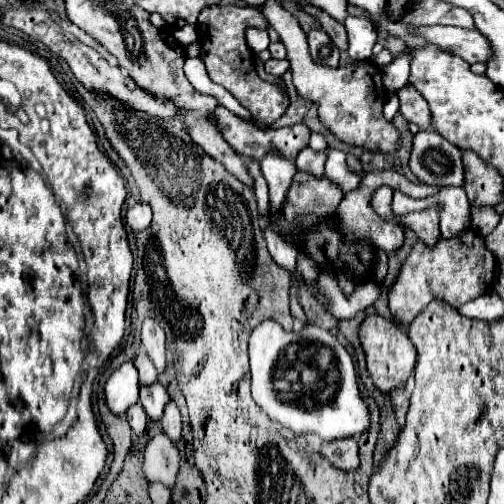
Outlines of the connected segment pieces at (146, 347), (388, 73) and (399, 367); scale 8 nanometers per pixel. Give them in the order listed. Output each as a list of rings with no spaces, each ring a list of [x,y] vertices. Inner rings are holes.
[[[148,318],[142,324],[142,350],[150,356],[154,362],[158,374],[164,374],[166,370],[166,336],[160,324],[156,320]]]
[[[404,50],[402,54],[396,56],[396,60],[388,68],[382,70],[382,82],[388,92],[396,92],[408,84],[410,62],[412,62],[412,52]]]
[[[372,312],[362,320],[358,336],[366,354],[366,368],[374,386],[384,394],[390,394],[392,390],[404,386],[416,366],[416,348],[410,342],[408,334],[392,320],[386,320],[384,316]]]

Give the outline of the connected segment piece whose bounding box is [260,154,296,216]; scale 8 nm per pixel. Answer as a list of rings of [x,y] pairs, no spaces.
[[[270,154],[264,158],[264,164],[260,164],[260,168],[270,186],[270,214],[276,216],[282,210],[282,202],[292,176],[296,174],[296,166],[286,158],[282,160],[278,154]]]

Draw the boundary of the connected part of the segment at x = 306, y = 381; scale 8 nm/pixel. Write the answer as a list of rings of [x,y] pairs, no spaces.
[[[262,320],[250,334],[248,344],[250,370],[252,370],[252,398],[254,402],[276,422],[286,426],[296,434],[318,434],[322,440],[338,440],[338,438],[358,438],[368,430],[370,418],[368,408],[360,398],[360,390],[356,384],[356,372],[348,350],[336,340],[328,330],[306,324],[298,334],[286,332],[276,320]]]

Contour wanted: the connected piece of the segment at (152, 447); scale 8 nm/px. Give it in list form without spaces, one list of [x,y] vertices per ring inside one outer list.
[[[156,434],[144,452],[144,474],[148,482],[162,482],[168,488],[174,488],[176,476],[180,470],[180,452],[178,446],[168,440],[164,434]]]

